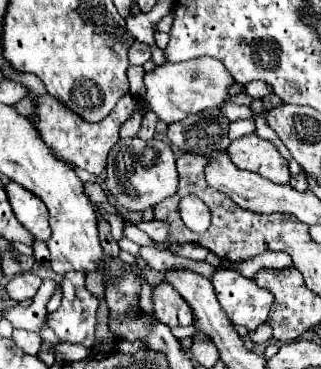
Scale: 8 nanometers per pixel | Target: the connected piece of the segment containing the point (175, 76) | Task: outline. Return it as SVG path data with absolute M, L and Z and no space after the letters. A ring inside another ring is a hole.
M198 57L198 59L190 59L190 61L188 61L188 65L184 65L184 63L164 63L164 65L160 65L154 71L144 75L146 105L166 125L182 121L182 119L190 117L192 113L200 113L204 109L222 107L226 97L228 97L228 89L234 85L230 71L218 59Z

